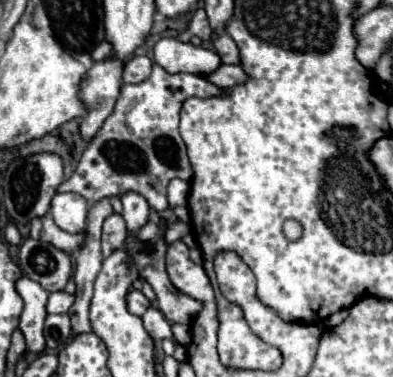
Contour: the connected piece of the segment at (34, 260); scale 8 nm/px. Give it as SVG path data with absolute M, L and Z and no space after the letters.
M28 238L20 248L20 268L48 292L64 290L72 276L72 262L66 252L32 238Z

